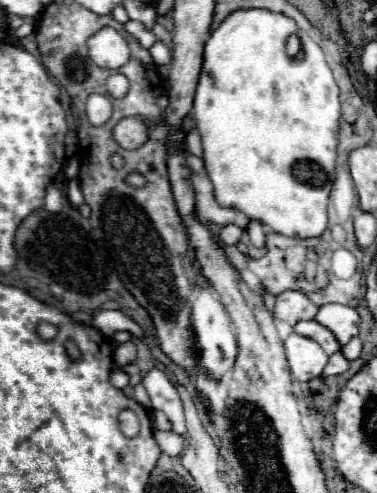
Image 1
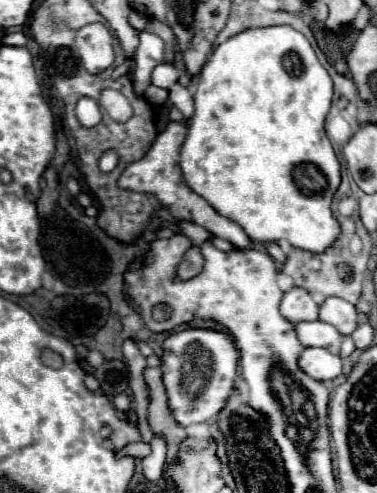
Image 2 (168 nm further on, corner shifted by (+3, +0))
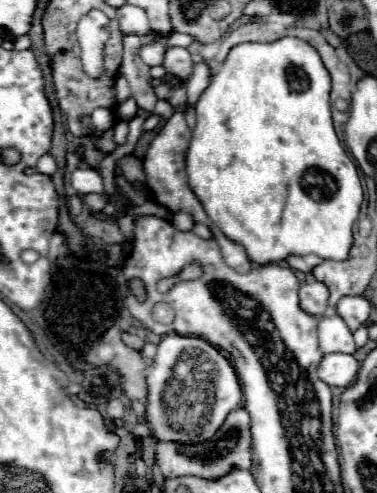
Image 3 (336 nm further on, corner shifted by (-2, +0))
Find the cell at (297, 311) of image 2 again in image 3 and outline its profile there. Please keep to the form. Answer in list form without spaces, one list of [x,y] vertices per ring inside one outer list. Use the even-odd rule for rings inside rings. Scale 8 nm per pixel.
[[[306,282],[300,286],[300,308],[310,316],[322,316],[328,302],[328,290],[320,282]]]

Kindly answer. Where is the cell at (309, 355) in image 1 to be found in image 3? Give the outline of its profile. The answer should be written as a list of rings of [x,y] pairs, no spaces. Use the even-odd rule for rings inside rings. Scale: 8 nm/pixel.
[[[324,354],[318,364],[318,378],[328,386],[346,388],[358,374],[360,364],[350,354]]]

